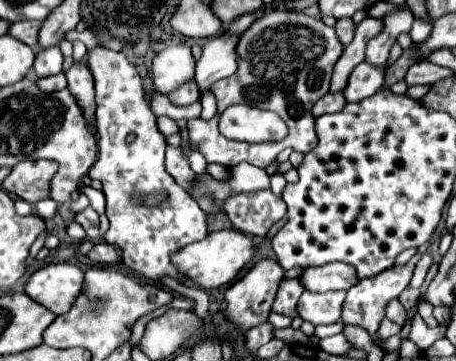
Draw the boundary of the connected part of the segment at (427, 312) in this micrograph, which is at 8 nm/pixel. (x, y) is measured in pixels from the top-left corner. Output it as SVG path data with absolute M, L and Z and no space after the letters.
M427 300L419 302L419 308L417 308L417 312L421 314L421 318L425 320L425 324L427 324L429 328L435 328L435 326L439 326L439 322L433 318L433 306L431 306Z

